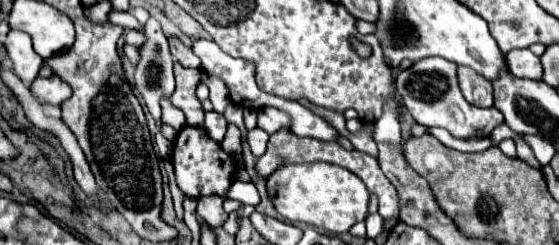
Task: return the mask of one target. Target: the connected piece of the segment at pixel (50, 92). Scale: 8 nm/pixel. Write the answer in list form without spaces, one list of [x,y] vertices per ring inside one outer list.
[[[59,76],[35,78],[31,84],[31,92],[49,104],[61,104],[63,100],[67,100],[71,96],[69,84],[65,84]]]

